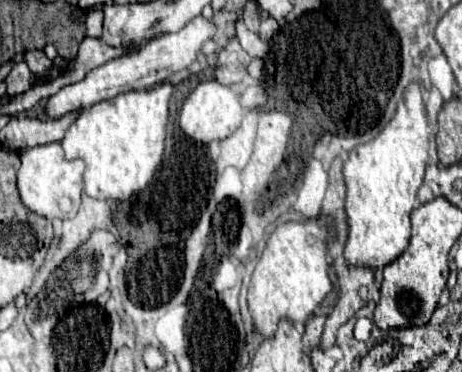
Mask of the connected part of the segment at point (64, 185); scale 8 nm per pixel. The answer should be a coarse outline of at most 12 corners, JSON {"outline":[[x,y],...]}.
{"outline":[[63,145],[21,155],[23,203],[47,219],[75,217],[83,161]]}

